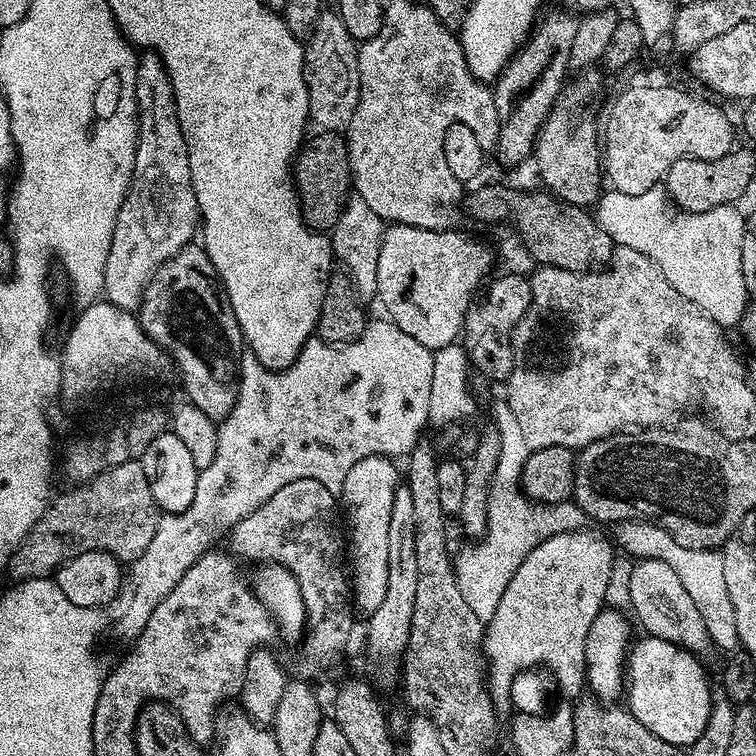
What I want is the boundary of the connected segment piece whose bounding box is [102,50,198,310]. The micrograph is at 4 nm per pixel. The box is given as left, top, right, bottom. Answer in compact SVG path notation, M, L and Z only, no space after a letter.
M148 50L136 61L136 153L132 162L132 181L124 195L122 206L114 226L110 242L110 254L106 254L106 270L102 291L103 299L116 308L125 310L139 309L144 287L154 273L171 256L189 247L192 231L197 231L198 213L196 195L190 178L190 162L182 130L178 126L176 99L172 94L172 84L164 70L164 63L155 52Z

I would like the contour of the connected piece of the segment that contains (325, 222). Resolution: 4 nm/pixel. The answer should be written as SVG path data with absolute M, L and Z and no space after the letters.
M321 131L316 135L320 136L313 140L311 137L296 153L292 178L305 224L313 230L330 230L350 199L352 171L348 161L348 142L343 135L334 132Z

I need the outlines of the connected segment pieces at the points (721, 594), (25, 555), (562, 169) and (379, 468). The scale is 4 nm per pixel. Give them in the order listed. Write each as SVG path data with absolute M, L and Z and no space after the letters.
M621 520L615 525L614 544L626 555L636 560L661 560L666 562L678 574L682 586L686 586L690 598L694 598L694 606L698 606L698 614L702 614L702 622L706 622L706 634L710 634L713 645L739 645L738 631L735 630L734 609L730 602L729 591L726 590L725 575L722 571L722 556L716 550L686 550L686 546L678 546L674 538L658 524L645 520Z
M133 458L113 464L104 469L92 480L85 480L72 486L69 492L61 496L53 495L48 501L48 509L34 522L30 534L16 547L16 553L9 560L6 575L12 582L21 580L43 580L51 577L60 565L78 558L78 554L87 552L105 552L121 562L134 562L147 552L150 542L154 540L154 530L158 530L158 522L162 513L154 502L154 494L150 494L150 482L146 482L146 470L139 459Z
M588 70L577 75L580 77L560 93L552 113L536 135L534 149L536 168L544 183L541 185L557 200L586 209L591 209L602 193L602 144L598 139L598 124L596 128L595 122L588 120L588 103L600 92L601 73L597 72Z
M387 456L362 458L346 474L344 488L338 493L346 517L346 544L350 549L350 595L355 611L367 618L378 610L386 595L388 543L390 543L390 509L401 483L401 473Z

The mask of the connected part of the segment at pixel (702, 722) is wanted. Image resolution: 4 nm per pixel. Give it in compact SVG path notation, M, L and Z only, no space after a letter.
M645 635L643 639L631 645L626 657L626 707L634 718L638 718L638 722L642 722L642 726L646 726L646 730L650 730L650 734L658 734L662 742L687 749L702 738L702 730L706 730L710 718L714 695L708 672L700 665L701 657L697 653L687 652L657 636Z

